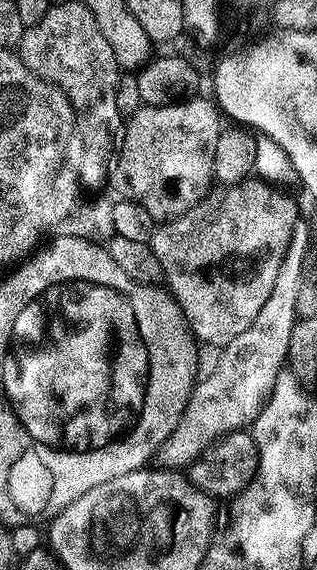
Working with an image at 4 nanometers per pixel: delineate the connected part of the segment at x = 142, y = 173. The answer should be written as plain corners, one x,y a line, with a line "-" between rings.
192,97
164,107
139,107
137,113
126,120
117,143
117,154
109,172
110,186
115,186
114,194
118,198
140,203
156,221
178,219
193,209
213,187
213,152
217,150
217,137
221,130
219,119
221,112
210,98

